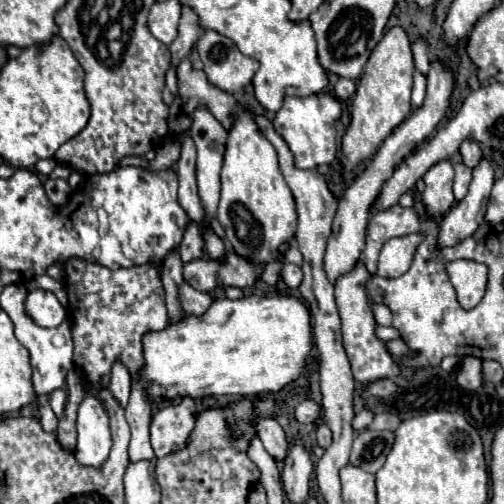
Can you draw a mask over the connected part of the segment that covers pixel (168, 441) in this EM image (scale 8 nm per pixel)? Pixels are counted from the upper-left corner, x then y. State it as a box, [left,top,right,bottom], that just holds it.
[150,398,196,458]

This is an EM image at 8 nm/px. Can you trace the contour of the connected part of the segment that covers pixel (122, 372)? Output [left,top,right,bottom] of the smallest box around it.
[110,360,132,406]

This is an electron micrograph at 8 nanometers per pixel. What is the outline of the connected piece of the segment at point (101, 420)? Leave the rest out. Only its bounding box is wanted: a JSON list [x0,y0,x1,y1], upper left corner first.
[74,394,112,468]

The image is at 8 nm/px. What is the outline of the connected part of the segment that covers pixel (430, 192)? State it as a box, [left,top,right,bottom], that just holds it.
[422,160,454,220]

